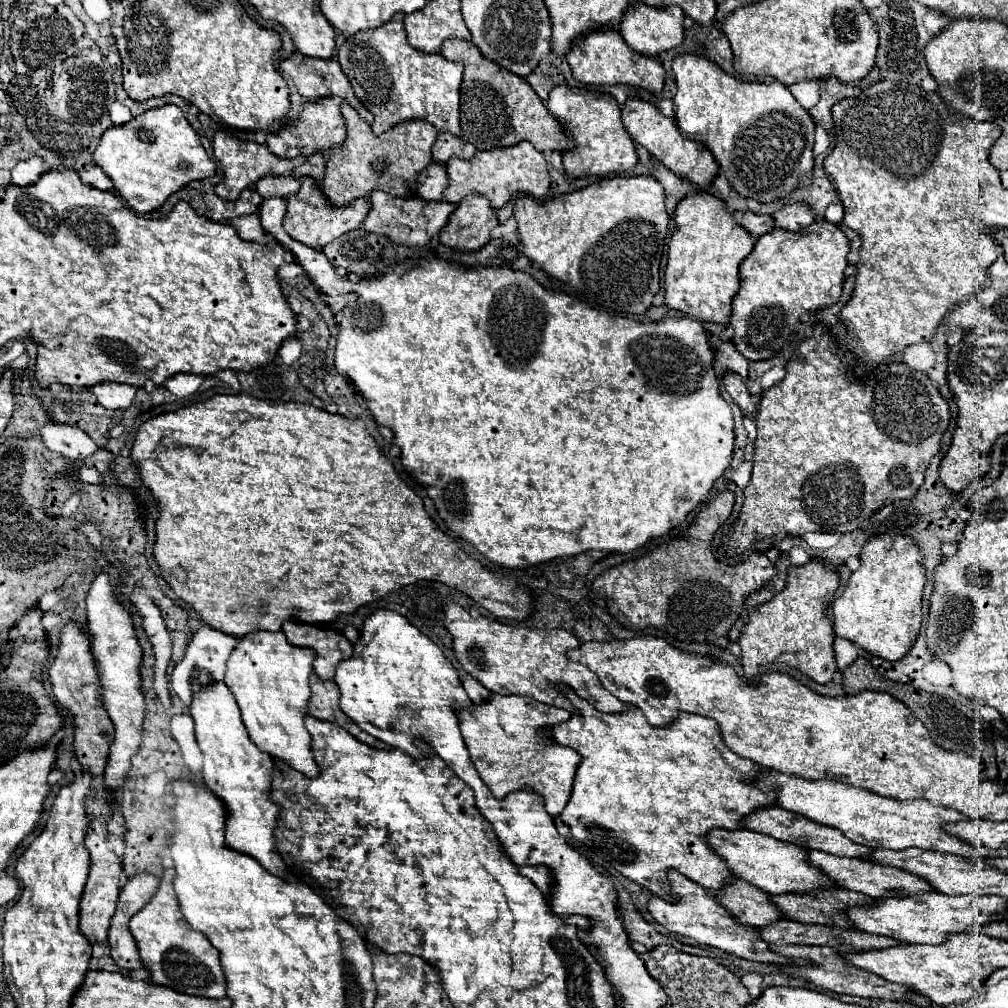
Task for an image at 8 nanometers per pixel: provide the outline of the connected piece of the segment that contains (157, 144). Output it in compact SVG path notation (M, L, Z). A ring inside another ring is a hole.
M179 106L153 108L135 116L127 124L107 128L99 140L97 150L93 152L93 162L113 180L113 186L119 192L119 196L125 200L125 204L139 214L157 210L169 198L169 194L183 188L189 180L203 180L215 174L215 164L209 160L205 148L201 146L199 136L191 128ZM141 132L147 134L147 140L141 138Z

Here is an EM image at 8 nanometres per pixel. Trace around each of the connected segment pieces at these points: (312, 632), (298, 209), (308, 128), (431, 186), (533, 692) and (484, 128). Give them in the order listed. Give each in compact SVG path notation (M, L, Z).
M289 618L283 622L283 632L287 640L295 646L307 646L317 652L313 668L321 680L333 680L335 666L339 660L351 656L351 642L333 628L321 628L315 624L297 622L297 618Z
M303 178L301 180L301 188L297 194L289 196L287 198L287 212L285 212L285 220L283 220L283 226L285 226L285 232L297 240L297 242L303 242L311 248L323 248L325 244L329 244L331 240L339 238L341 234L349 232L349 230L355 230L357 226L361 226L361 222L365 220L365 216L369 214L369 200L361 198L361 200L355 200L351 202L349 206L341 206L341 208L335 208L329 204L329 200L323 196L319 184L315 184L315 180L311 178Z
M327 96L327 98L315 100L315 102L305 102L303 110L299 112L293 126L281 128L279 132L271 134L267 138L267 146L271 148L273 154L277 154L281 158L295 158L299 154L313 156L313 152L323 152L323 150L335 148L337 144L343 144L343 140L345 140L345 120L339 112L341 102L343 100L339 96Z
M431 162L417 178L417 194L427 202L429 200L439 202L439 200L443 200L443 190L447 188L447 182L449 182L449 178L447 178L445 166Z
M453 602L445 608L445 628L453 638L453 652L459 664L491 692L529 696L543 704L571 710L569 700L557 688L559 684L565 684L601 712L623 712L627 708L625 702L617 700L609 690L601 686L599 678L587 666L571 662L565 656L569 648L579 646L579 640L567 630L511 626L489 618L473 620L465 608Z
M445 40L441 54L451 62L463 62L463 84L461 84L461 128L463 138L469 140L477 150L493 150L515 146L521 140L531 142L539 152L565 152L571 150L571 140L561 130L559 122L549 116L549 110L527 84L525 78L517 78L505 68L485 60L473 42Z

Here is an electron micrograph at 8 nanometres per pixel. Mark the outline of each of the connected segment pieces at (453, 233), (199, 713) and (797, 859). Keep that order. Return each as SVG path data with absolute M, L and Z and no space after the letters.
M467 196L449 216L439 234L443 246L461 252L473 252L489 242L489 232L497 226L497 212L483 196Z
M213 680L199 684L199 692L193 692L189 714L195 720L195 738L203 752L203 778L211 792L215 792L227 806L229 818L225 822L225 844L237 848L259 860L263 868L281 876L285 864L275 848L273 828L277 822L277 804L269 800L269 780L273 758L261 752L247 736L241 722L241 714L233 694L225 682Z
M713 828L707 834L707 844L729 864L729 872L735 878L741 878L763 892L769 894L785 894L785 892L809 892L813 888L829 888L833 882L817 868L811 868L805 860L805 850L799 846L793 846L789 842L779 842L775 838L769 838L765 834L757 834L747 828L739 830L725 830L725 828Z

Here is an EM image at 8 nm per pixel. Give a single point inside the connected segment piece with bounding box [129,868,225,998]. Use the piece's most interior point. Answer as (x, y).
(177, 956)

